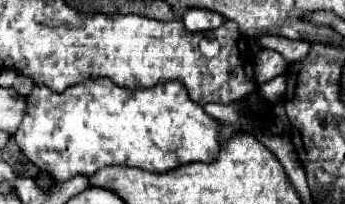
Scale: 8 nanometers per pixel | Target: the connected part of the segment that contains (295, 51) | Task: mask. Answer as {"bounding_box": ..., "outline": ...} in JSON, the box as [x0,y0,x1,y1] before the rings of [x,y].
{"bounding_box":[257,35,311,65],"outline":[[[261,35],[261,37],[257,37],[257,43],[265,45],[265,49],[273,49],[273,51],[281,53],[289,65],[301,63],[311,49],[311,45],[307,41],[293,41],[293,39],[285,39],[285,37],[277,37],[277,35]]]}

